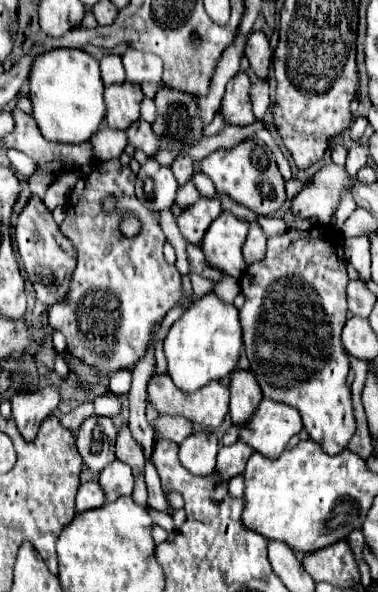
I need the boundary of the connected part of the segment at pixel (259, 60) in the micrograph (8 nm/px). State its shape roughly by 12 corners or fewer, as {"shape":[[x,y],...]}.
{"shape":[[261,30],[247,36],[245,56],[255,74],[267,76],[271,48]]}

